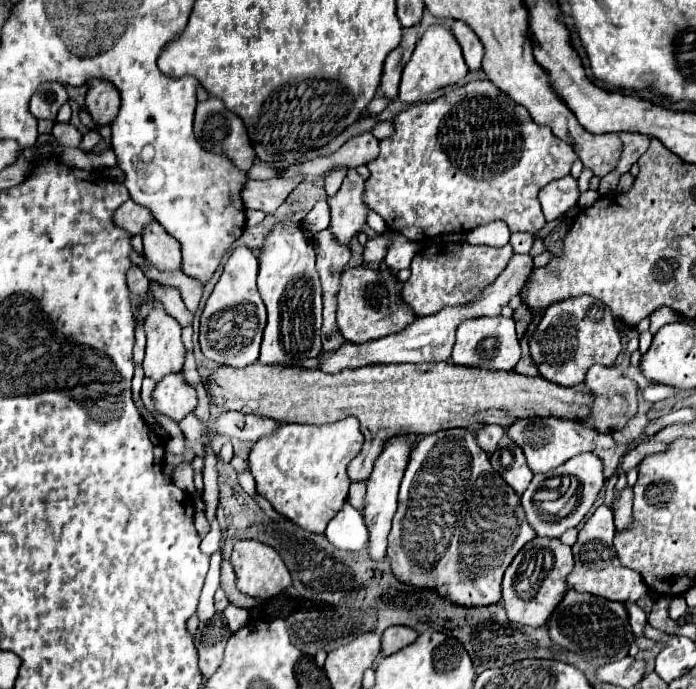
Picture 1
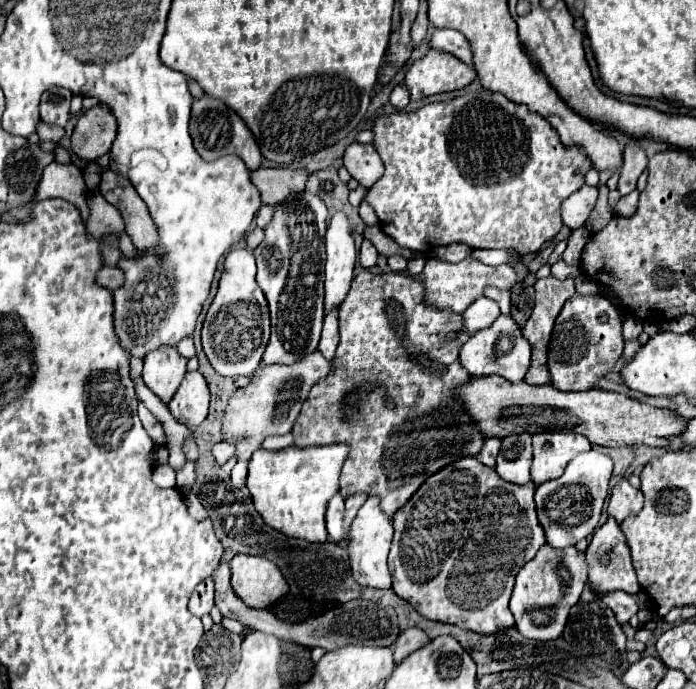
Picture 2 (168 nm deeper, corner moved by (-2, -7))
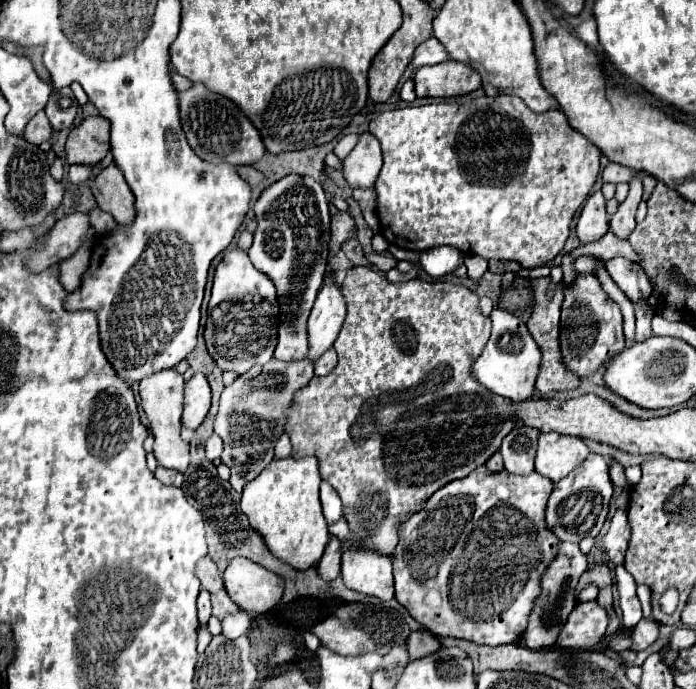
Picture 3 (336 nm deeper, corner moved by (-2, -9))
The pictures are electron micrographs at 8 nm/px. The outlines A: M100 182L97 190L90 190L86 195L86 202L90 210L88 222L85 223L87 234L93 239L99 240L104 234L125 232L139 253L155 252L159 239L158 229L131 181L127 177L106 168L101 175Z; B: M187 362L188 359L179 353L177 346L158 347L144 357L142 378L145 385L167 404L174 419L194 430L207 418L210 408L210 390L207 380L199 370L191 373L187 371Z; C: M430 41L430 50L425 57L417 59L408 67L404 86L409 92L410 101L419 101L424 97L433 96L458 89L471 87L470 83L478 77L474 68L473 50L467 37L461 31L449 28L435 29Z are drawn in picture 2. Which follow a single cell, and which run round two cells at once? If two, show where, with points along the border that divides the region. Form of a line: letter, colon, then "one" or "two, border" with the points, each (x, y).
A: two, border (97, 190), (118, 211), (123, 219), (125, 231)
B: two, border (188, 372), (176, 388), (167, 404)
C: two, border (432, 50), (441, 49), (447, 51), (462, 62), (473, 67)

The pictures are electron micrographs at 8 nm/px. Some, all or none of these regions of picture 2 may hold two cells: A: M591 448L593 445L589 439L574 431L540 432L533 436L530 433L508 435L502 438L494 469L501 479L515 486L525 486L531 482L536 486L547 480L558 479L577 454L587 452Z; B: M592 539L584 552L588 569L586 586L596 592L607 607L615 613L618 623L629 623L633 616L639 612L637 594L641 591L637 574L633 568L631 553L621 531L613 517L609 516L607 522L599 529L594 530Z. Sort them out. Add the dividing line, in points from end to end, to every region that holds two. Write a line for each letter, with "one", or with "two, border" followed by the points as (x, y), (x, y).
A: two, border (532, 436), (531, 463), (529, 467), (532, 481)
B: two, border (600, 596), (615, 590), (622, 590), (636, 597)

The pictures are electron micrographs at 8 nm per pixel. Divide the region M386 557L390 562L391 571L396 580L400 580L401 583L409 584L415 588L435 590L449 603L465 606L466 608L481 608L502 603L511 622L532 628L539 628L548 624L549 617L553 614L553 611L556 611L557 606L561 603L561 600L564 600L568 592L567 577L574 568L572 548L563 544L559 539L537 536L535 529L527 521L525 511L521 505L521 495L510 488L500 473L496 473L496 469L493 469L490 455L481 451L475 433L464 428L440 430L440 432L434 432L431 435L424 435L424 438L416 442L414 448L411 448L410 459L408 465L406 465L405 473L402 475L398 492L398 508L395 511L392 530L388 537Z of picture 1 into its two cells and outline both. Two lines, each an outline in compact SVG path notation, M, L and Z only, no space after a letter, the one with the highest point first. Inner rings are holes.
M464 428L440 430L440 432L434 432L431 435L424 435L424 438L416 442L414 448L411 448L410 459L408 465L406 465L405 473L402 475L398 492L398 508L393 517L392 530L389 533L386 549L386 557L390 562L391 571L396 580L415 588L435 590L449 603L465 606L466 608L481 608L502 603L502 578L507 567L513 562L513 559L525 544L536 538L536 536L537 533L532 525L529 525L521 505L521 495L515 492L513 488L510 488L500 473L496 473L496 469L493 469L490 455L481 451L475 433Z
M536 536L525 544L502 578L502 605L509 620L532 628L546 626L568 592L567 577L573 568L572 548L561 540Z

